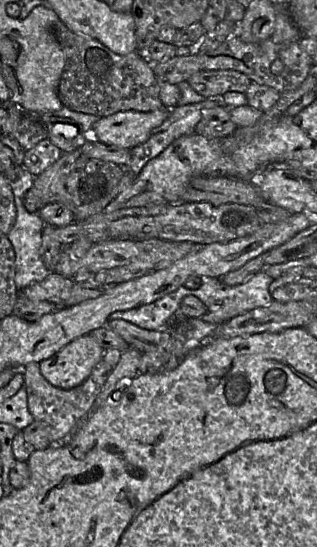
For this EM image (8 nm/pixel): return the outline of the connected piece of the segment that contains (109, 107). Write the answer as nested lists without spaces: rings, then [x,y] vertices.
[[[61,20],[52,31],[65,55],[58,96],[67,108],[99,117],[120,111],[150,112],[163,107],[153,64],[141,52],[119,55],[98,40],[71,31]]]

